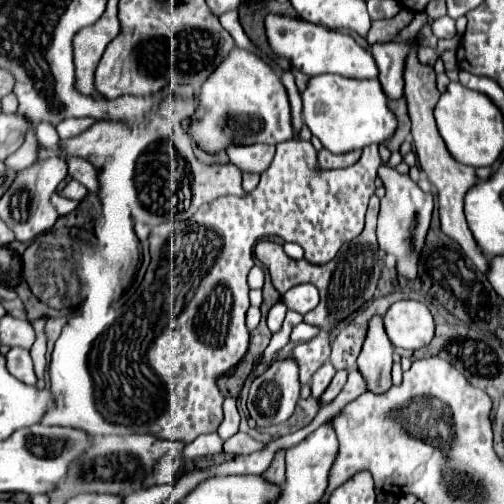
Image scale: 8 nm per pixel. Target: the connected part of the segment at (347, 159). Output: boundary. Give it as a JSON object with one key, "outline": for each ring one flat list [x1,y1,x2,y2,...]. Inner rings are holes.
{"outline":[[325,148,317,152,317,166,319,170,333,170,333,168,347,168,353,166,361,158,361,152,347,152,347,154,333,154]]}

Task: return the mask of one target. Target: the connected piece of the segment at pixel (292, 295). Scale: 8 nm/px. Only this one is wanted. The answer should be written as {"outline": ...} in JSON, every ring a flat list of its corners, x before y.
{"outline":[[299,284,291,288,287,294,283,294,283,302,289,310,307,314,319,304,319,290,313,284]]}

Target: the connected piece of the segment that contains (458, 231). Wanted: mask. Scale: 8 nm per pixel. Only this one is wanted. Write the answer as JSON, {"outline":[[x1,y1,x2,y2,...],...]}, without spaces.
{"outline":[[417,50,411,52,411,56,407,58,407,66,405,66,405,96,407,96,407,106,409,106,409,116,413,122,411,134,413,134,413,144,415,144,415,152,417,152,417,160,421,164,421,170,427,174,429,182,433,184,436,197,438,200,439,218,441,218,441,230,453,238,463,252,467,254,467,258,473,260,473,264,487,274,489,272,489,258,483,254,483,250,479,248,477,240,473,238,467,220,465,220,465,194,469,192,469,188,473,188,475,184,479,184,479,178,475,174,473,166,465,166,461,162,457,162,455,158,451,158,443,138,439,136,435,118,433,118,433,108,439,100,439,90,435,88,435,70,431,66,423,66,417,60]]}

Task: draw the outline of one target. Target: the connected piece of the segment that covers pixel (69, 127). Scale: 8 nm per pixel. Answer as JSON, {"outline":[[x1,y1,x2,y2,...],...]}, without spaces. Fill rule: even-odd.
{"outline":[[65,118,63,122,57,124,57,132,59,132,59,138,71,138,71,136,77,136,81,134,87,126,91,126,95,120,91,118]]}

